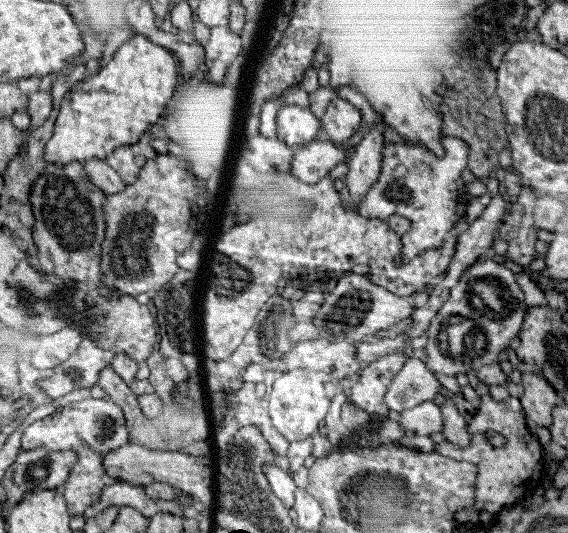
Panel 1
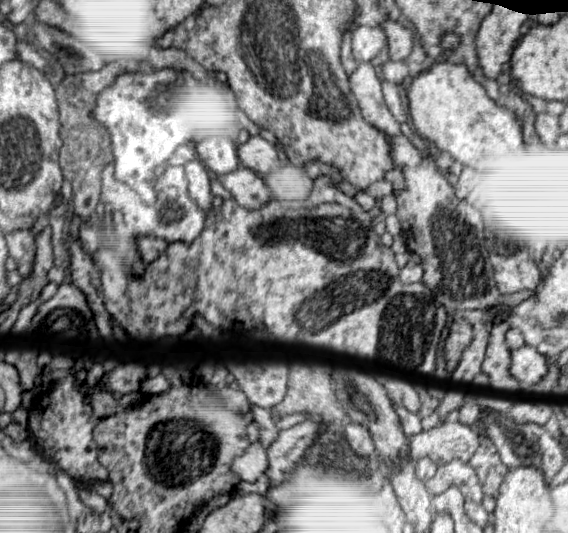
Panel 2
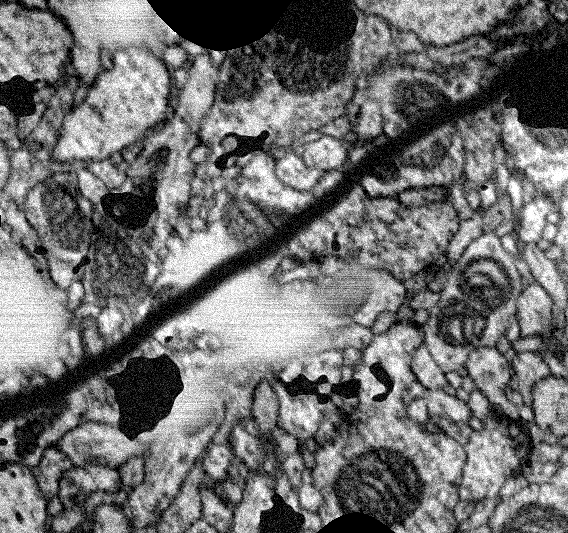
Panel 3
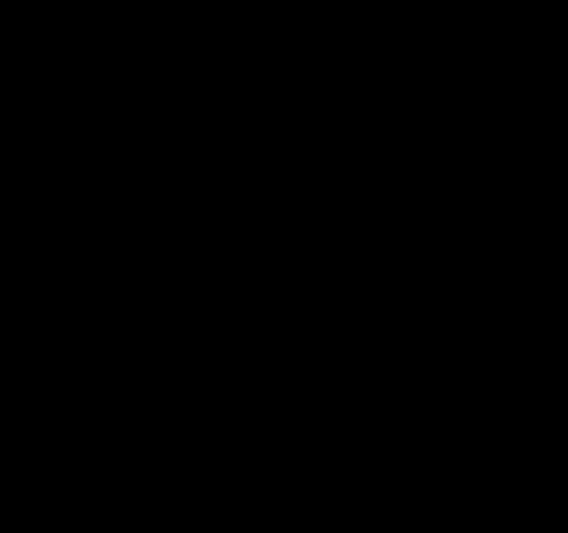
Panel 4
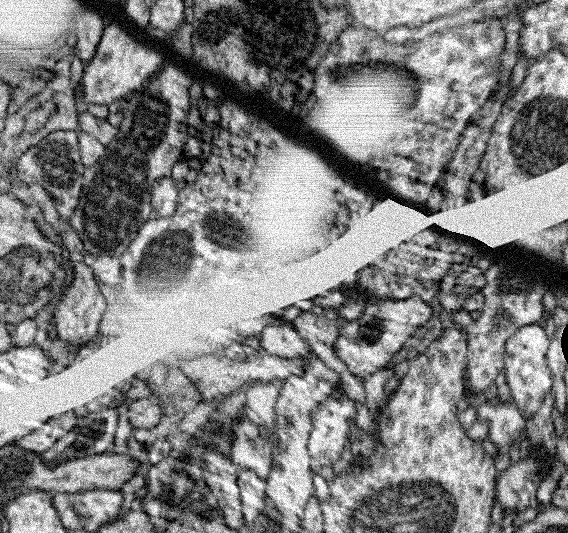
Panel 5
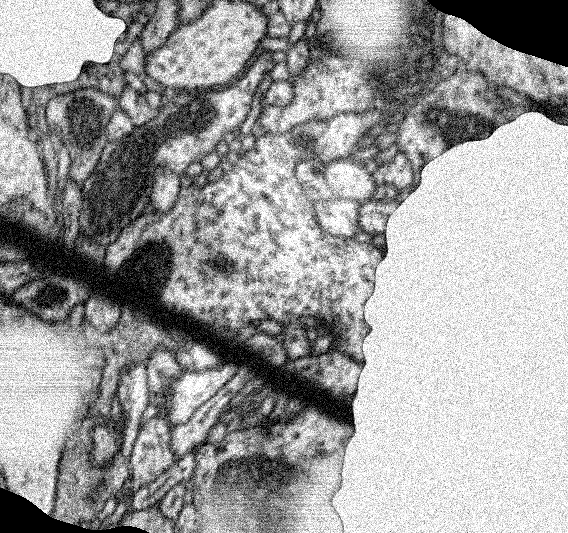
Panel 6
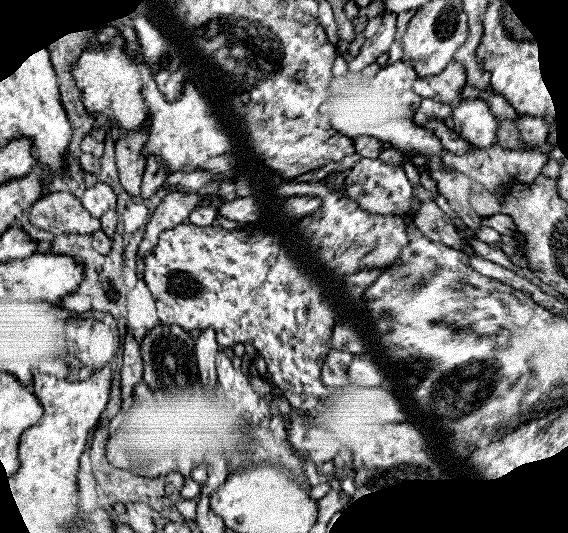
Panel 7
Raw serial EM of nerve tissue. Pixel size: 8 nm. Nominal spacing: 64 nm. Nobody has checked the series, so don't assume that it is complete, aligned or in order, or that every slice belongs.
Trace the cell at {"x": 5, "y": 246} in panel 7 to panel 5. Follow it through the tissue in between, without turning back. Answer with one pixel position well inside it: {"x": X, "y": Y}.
{"x": 38, "y": 442}

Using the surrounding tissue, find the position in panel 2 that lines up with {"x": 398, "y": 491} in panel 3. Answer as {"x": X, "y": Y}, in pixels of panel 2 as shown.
{"x": 161, "y": 453}

